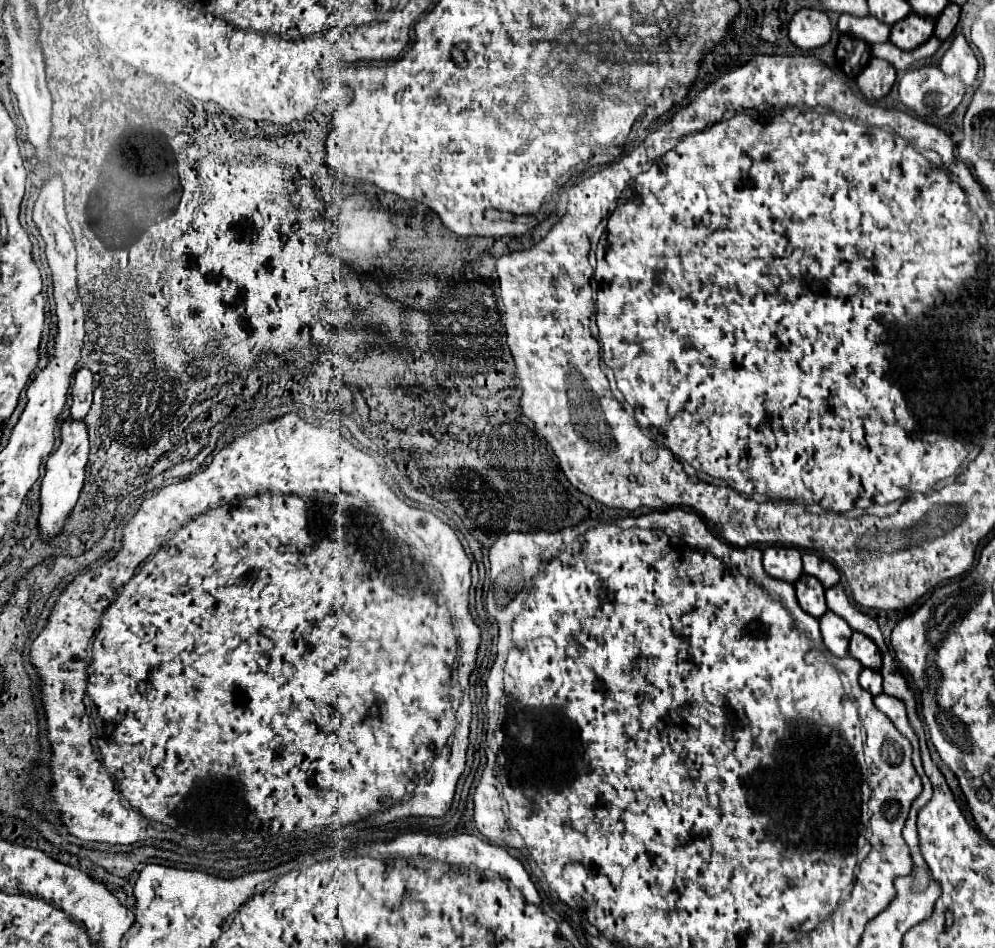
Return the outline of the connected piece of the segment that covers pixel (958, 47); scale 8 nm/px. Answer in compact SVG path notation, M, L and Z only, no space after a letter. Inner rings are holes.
M961 33L955 37L949 51L943 55L943 59L939 63L939 69L945 75L959 77L967 87L971 87L975 83L977 73L979 73L979 63L977 63L971 47L967 45L967 41Z

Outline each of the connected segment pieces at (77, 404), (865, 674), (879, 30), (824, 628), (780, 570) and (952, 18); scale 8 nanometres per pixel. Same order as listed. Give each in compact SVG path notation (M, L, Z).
M81 367L75 375L75 383L71 389L73 403L71 403L71 417L83 421L93 403L93 375L87 367Z
M863 669L861 675L859 675L859 683L865 691L869 691L871 695L879 695L883 693L883 687L881 687L881 673L879 671L873 671L873 669Z
M841 15L837 23L839 33L853 35L857 39L863 39L871 45L889 41L889 27L879 23L875 17L853 17L853 15Z
M827 611L819 619L819 625L821 625L821 637L823 637L825 647L835 657L847 657L849 655L849 639L853 635L853 629L845 623L845 619L835 615L833 611Z
M767 547L763 551L763 567L767 575L795 583L803 573L801 553L793 547Z
M947 5L943 9L943 13L939 15L937 25L935 25L935 37L937 39L945 41L953 33L953 29L957 27L957 21L959 21L959 11L961 9L957 5Z

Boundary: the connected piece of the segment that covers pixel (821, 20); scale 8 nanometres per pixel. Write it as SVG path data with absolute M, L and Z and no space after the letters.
M801 9L789 23L789 39L803 51L823 47L831 39L831 23L823 11Z

